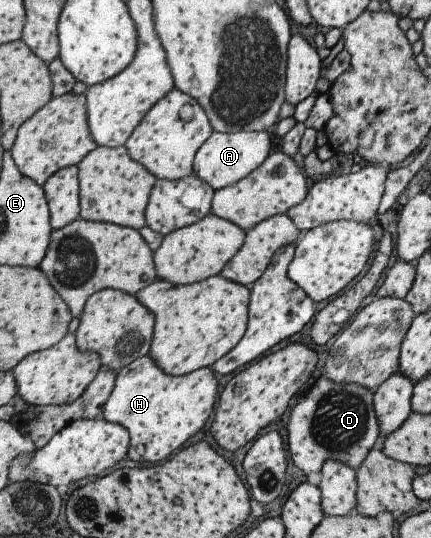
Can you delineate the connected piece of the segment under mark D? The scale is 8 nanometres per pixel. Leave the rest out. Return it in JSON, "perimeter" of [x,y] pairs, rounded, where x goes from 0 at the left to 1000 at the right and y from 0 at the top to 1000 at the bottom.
{"perimeter":[[[745,703],[726,714],[717,729],[691,742],[689,751],[675,762],[675,777],[666,788],[671,796],[666,829],[671,829],[668,844],[675,855],[703,881],[740,877],[749,861],[763,853],[800,861],[824,874],[833,870],[884,809],[868,764],[865,734],[865,725],[824,712],[780,712],[763,703]]]}

